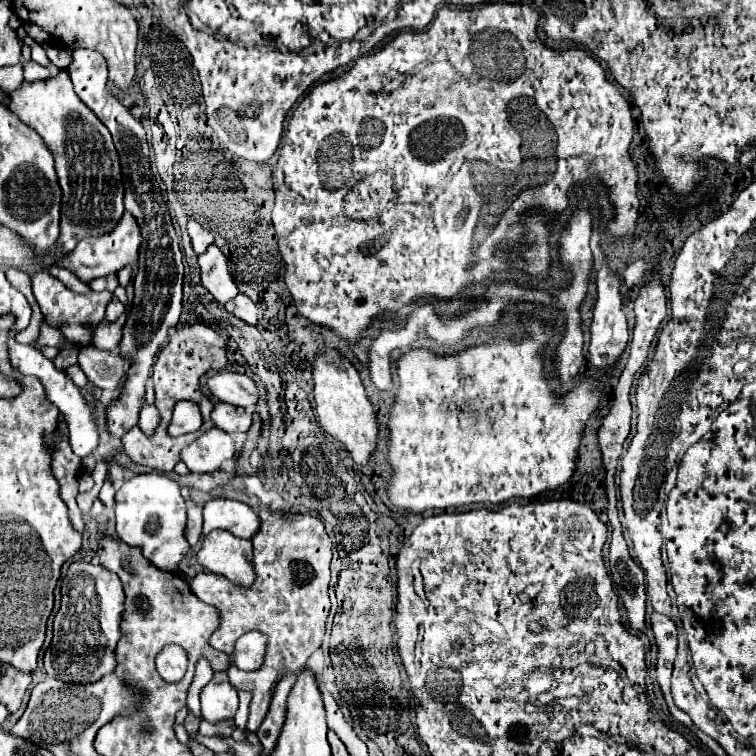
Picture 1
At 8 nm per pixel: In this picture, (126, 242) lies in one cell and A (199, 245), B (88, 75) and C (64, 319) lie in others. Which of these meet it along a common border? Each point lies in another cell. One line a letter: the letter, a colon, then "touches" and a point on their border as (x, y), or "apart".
A: apart
B: touches (140, 233)
C: touches (102, 275)

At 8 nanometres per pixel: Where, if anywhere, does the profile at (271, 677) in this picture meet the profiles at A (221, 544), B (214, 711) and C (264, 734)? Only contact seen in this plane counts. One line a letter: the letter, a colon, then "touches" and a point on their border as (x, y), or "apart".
A: touches (233, 581)
B: touches (229, 681)
C: touches (271, 697)

